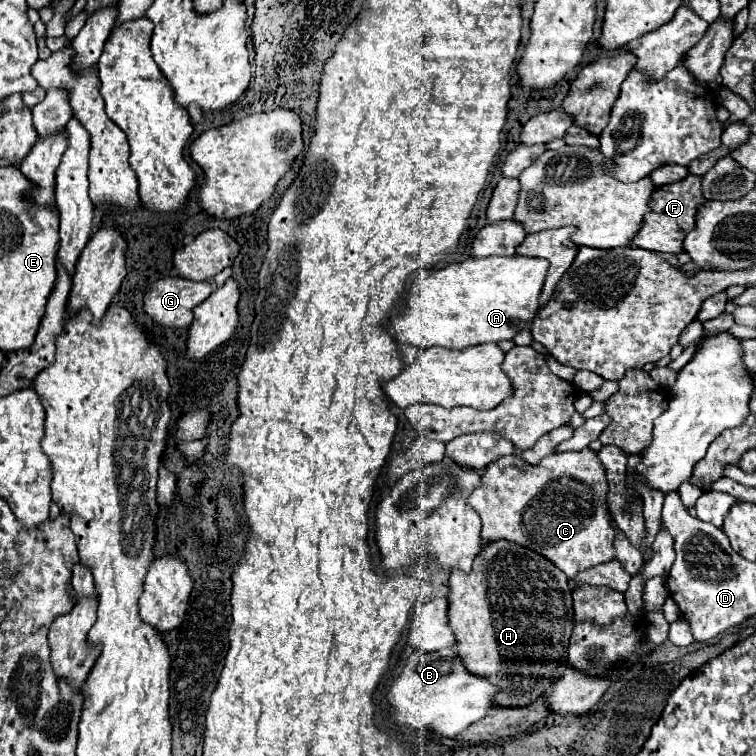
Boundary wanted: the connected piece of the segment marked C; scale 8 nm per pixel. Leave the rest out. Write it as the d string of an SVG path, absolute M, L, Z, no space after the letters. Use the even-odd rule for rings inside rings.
M589 448L581 452L553 454L547 460L561 460L561 466L553 470L551 464L529 466L517 454L501 456L499 460L487 466L485 474L481 476L481 484L471 492L467 504L483 520L483 528L481 528L483 546L497 540L507 540L507 542L521 544L523 548L533 548L533 552L545 556L569 578L573 578L581 570L587 570L595 564L615 558L615 550L613 550L615 530L609 524L609 514L605 504L605 496L607 496L605 468L597 460L597 454Z

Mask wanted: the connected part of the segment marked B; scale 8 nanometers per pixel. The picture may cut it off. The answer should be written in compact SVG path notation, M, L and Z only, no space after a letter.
M443 648L431 654L413 652L401 674L391 682L391 686L387 686L385 692L391 722L413 730L431 730L443 738L453 738L489 714L497 688L489 680L469 674L453 648Z

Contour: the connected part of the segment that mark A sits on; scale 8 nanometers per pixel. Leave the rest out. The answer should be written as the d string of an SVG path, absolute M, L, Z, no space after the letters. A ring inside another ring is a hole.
M509 256L509 258L469 258L459 264L451 264L441 270L433 270L427 278L415 280L411 286L405 310L393 314L387 320L387 332L397 344L413 344L419 350L433 346L463 350L467 346L511 340L519 330L529 328L531 320L539 312L539 294L545 282L549 262L539 258Z

